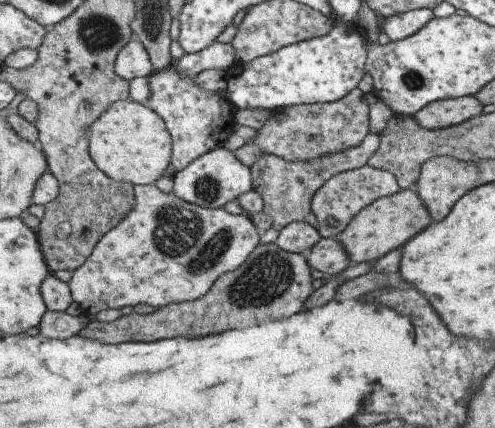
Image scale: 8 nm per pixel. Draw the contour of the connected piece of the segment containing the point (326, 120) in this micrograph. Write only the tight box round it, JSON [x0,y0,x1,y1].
[235,88,369,168]

